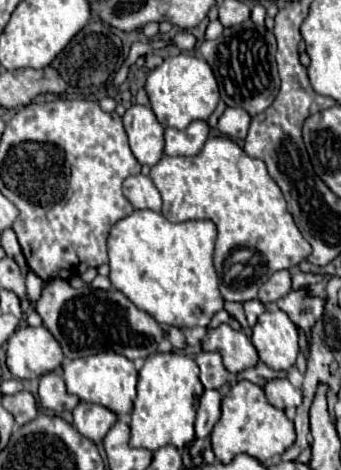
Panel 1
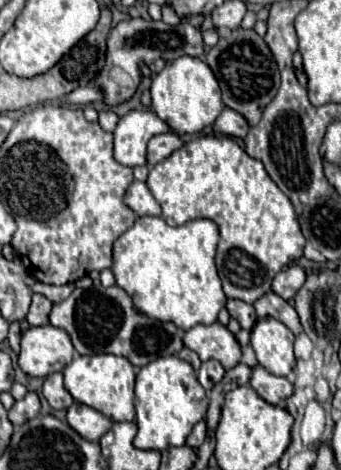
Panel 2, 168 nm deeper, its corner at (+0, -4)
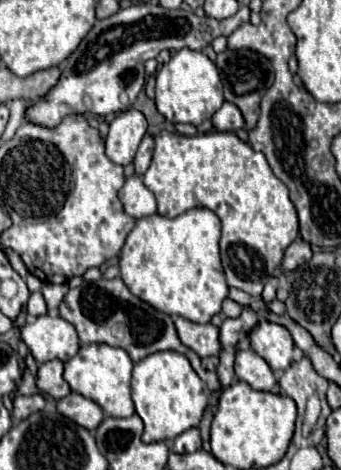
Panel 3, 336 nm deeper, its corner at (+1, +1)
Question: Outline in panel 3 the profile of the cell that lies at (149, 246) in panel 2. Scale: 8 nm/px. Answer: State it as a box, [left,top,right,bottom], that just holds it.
[120,207,228,323]

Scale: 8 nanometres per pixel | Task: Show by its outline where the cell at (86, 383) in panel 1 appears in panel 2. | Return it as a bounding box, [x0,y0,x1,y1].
[63,354,135,422]

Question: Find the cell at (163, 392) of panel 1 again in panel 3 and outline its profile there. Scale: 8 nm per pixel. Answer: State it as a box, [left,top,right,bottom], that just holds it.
[132,351,211,443]

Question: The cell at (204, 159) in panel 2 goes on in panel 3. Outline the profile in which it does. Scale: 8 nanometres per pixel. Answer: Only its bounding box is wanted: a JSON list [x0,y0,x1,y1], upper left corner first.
[144,131,298,297]

